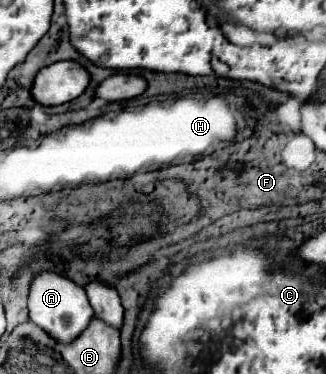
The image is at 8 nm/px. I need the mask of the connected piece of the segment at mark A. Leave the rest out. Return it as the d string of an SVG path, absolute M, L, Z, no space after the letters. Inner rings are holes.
M41 272L31 282L29 318L37 326L41 326L53 340L59 340L59 344L69 344L69 340L75 340L75 336L79 336L83 328L87 328L93 318L93 310L89 306L85 290L75 282L53 272Z

